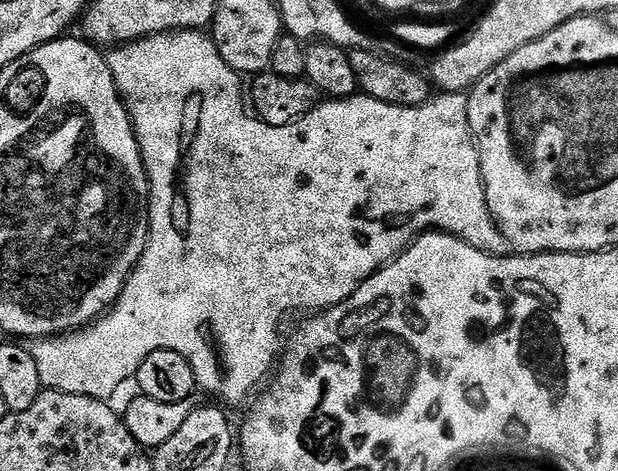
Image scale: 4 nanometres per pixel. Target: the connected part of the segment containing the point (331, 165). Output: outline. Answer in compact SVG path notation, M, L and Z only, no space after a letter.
M181 30L145 36L143 40L113 47L107 53L106 59L116 89L120 91L128 108L128 116L132 119L142 162L150 182L148 241L146 250L136 264L136 269L130 274L122 294L100 319L93 320L87 328L77 328L75 332L66 332L59 338L36 338L31 341L30 351L38 362L38 375L42 377L45 389L108 400L127 380L131 381L135 377L136 371L150 354L157 350L174 350L174 354L182 354L182 358L190 362L194 378L201 389L205 388L206 391L221 396L225 405L236 404L239 400L246 399L259 386L260 379L268 371L273 371L282 348L280 323L287 312L315 314L338 306L354 294L362 281L369 280L385 264L396 259L417 236L429 230L449 232L491 256L509 255L506 238L498 230L486 206L480 155L476 142L472 139L472 131L468 128L467 95L450 92L442 97L436 94L425 104L413 108L378 102L363 94L328 98L317 103L313 112L307 112L294 124L270 126L246 107L246 88L245 85L244 88L240 85L241 73L234 71L224 61L222 54L218 54L211 35L203 31Z

